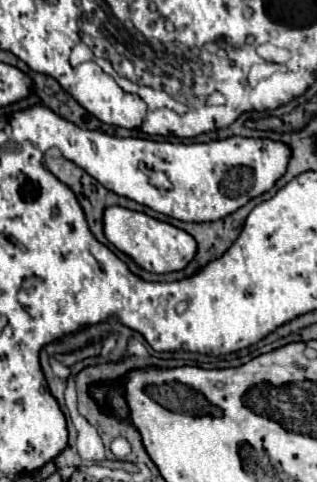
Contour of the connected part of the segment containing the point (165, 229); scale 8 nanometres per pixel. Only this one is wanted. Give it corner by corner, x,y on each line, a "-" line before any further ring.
108,207
108,209
104,209
102,223
104,223
106,239
118,251
128,255
136,265
140,265
142,269
146,269
150,273
180,271
190,263
190,259
196,253
196,241
192,241
192,237
186,231
182,231
170,223
152,219
146,213
130,211
124,207

